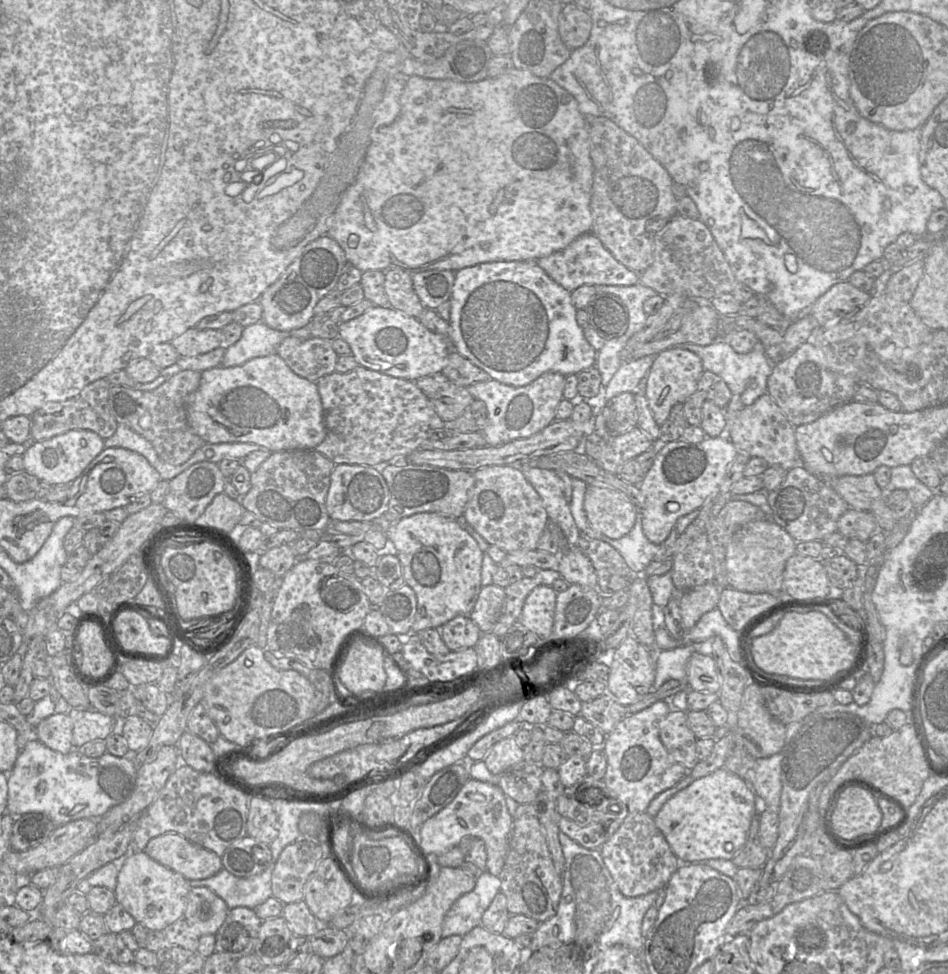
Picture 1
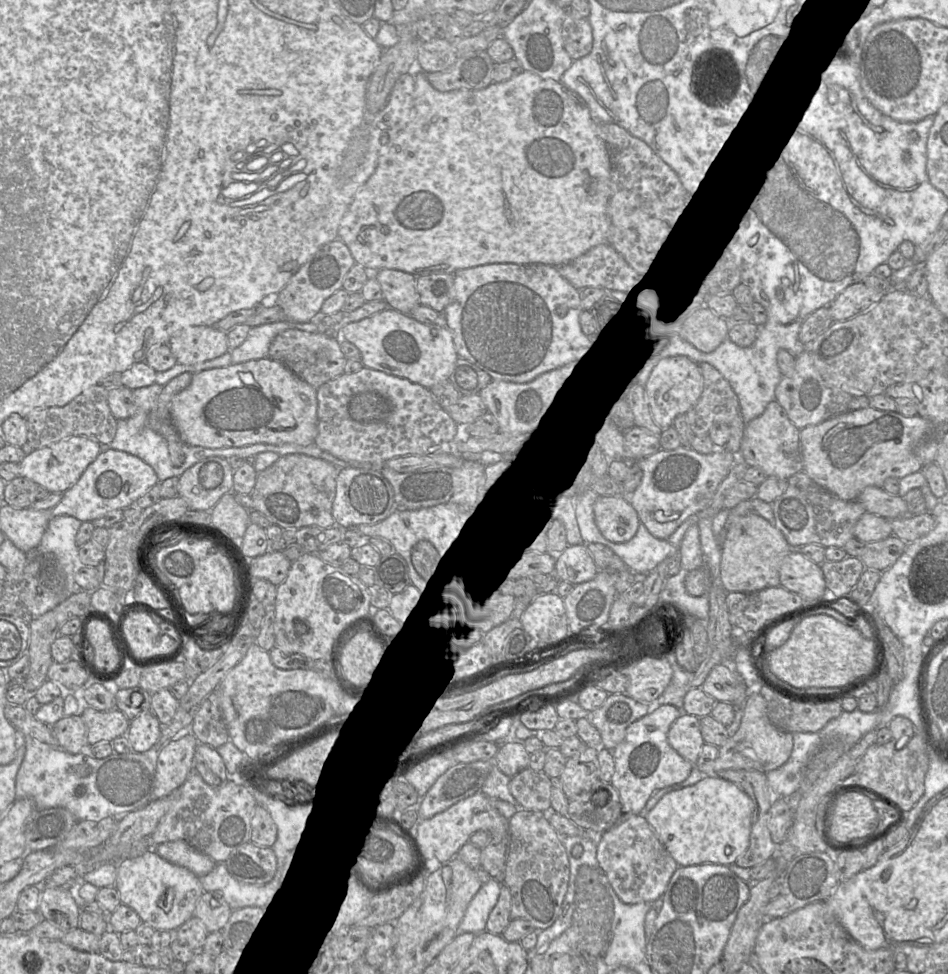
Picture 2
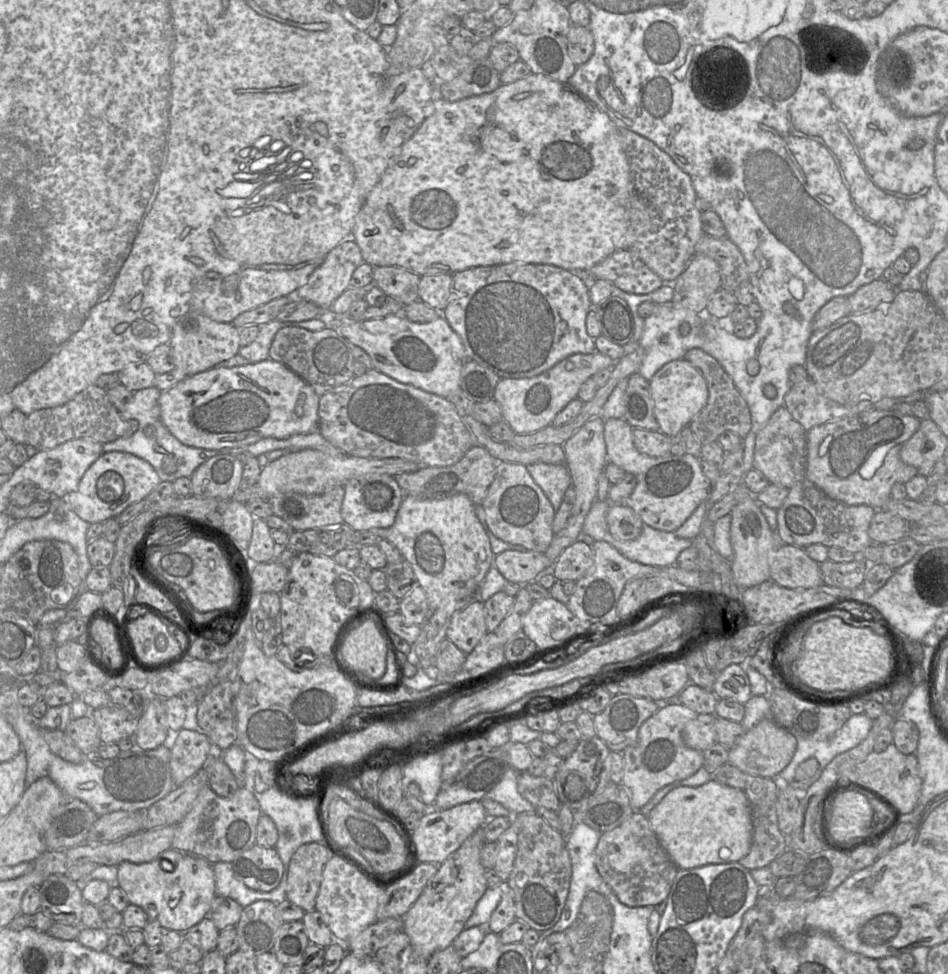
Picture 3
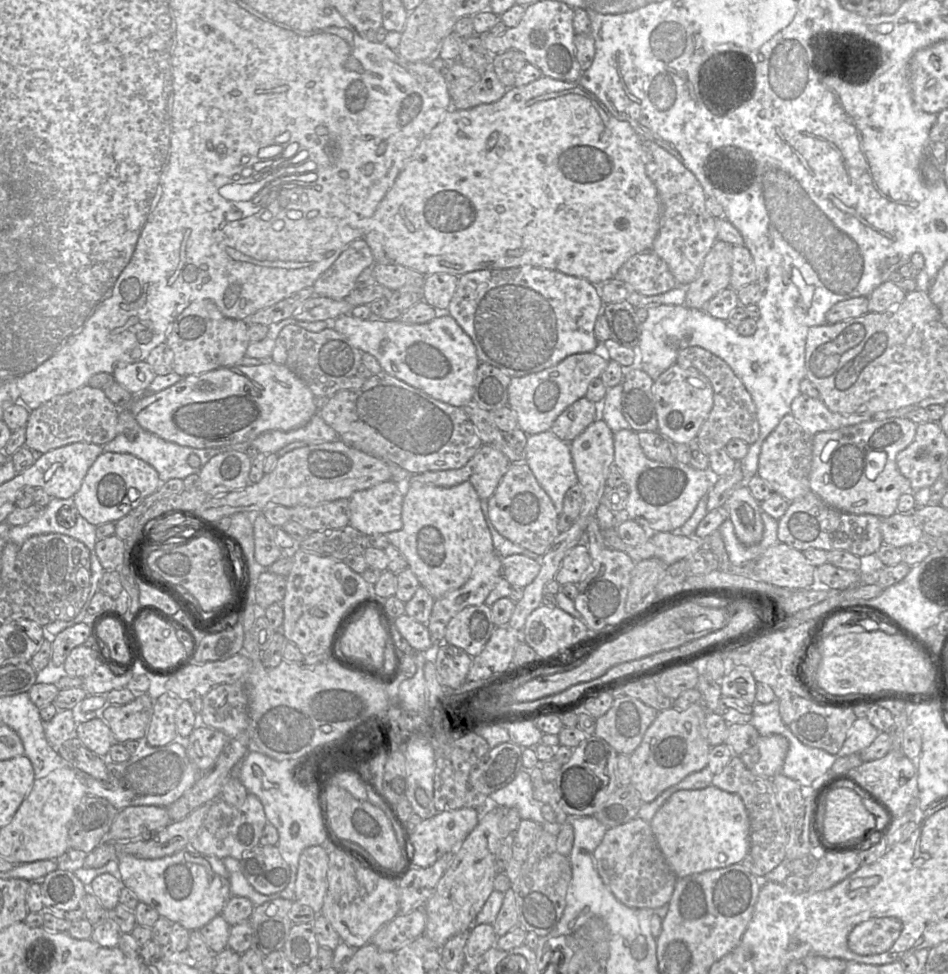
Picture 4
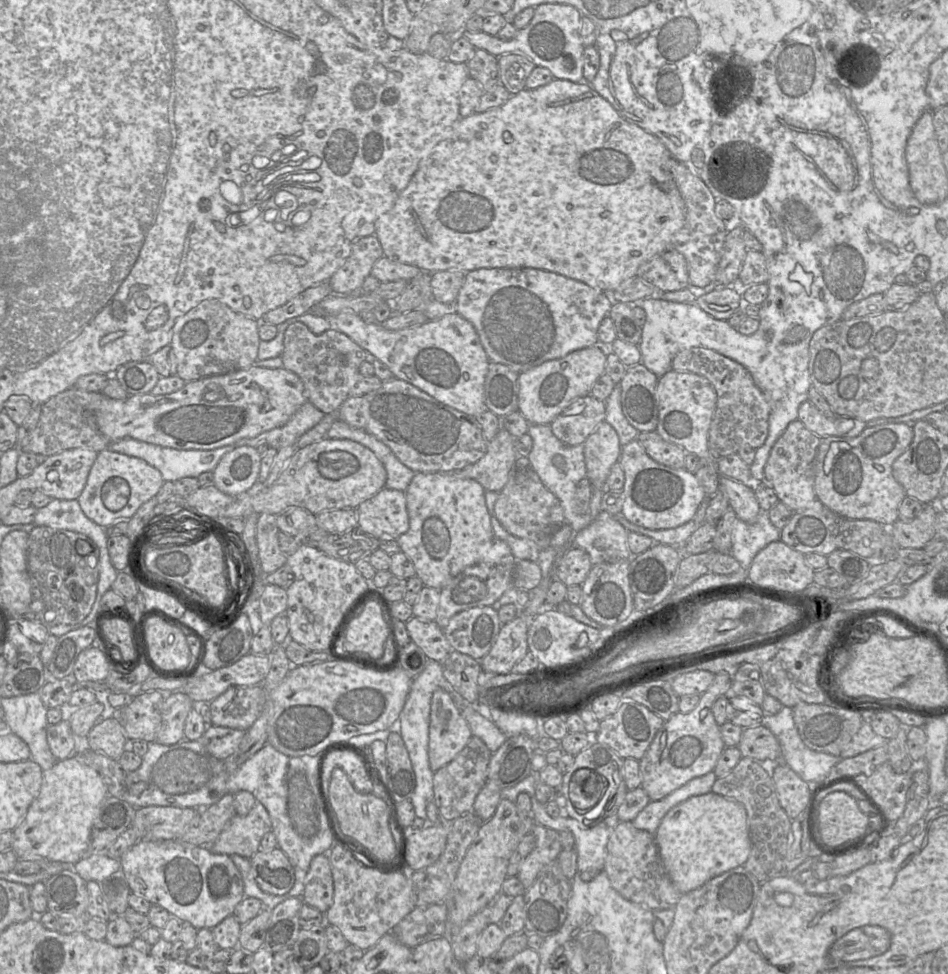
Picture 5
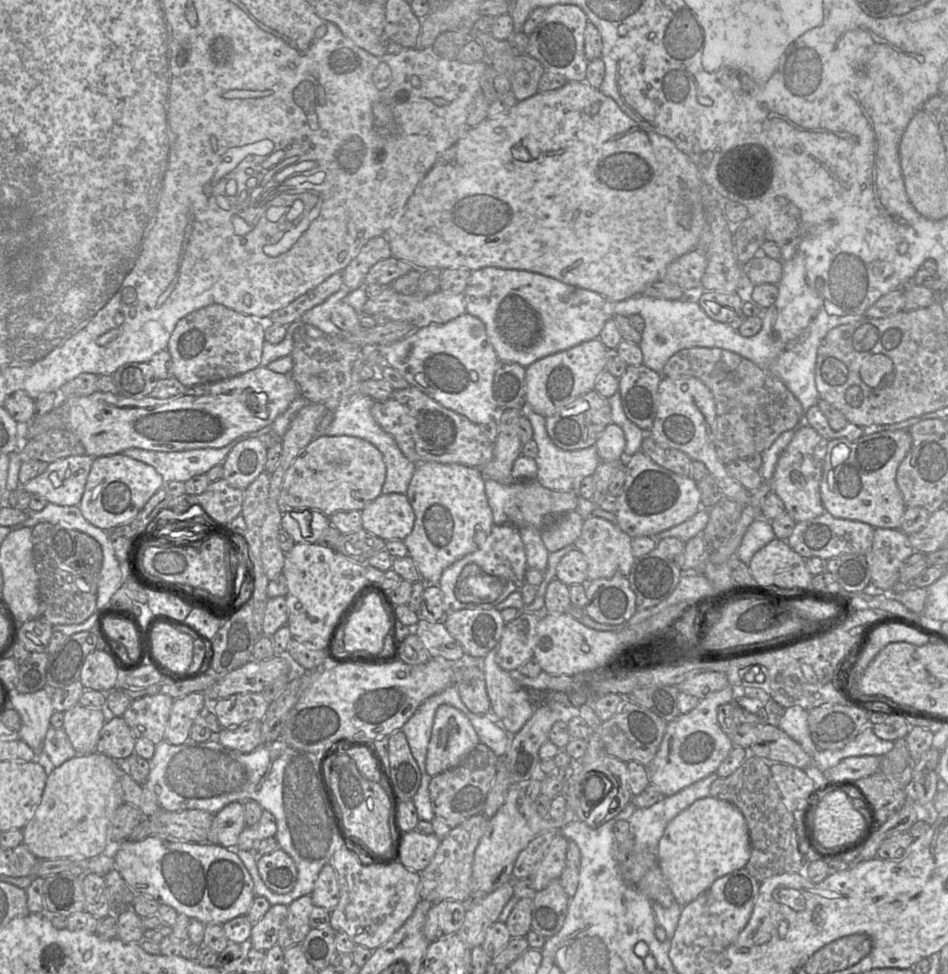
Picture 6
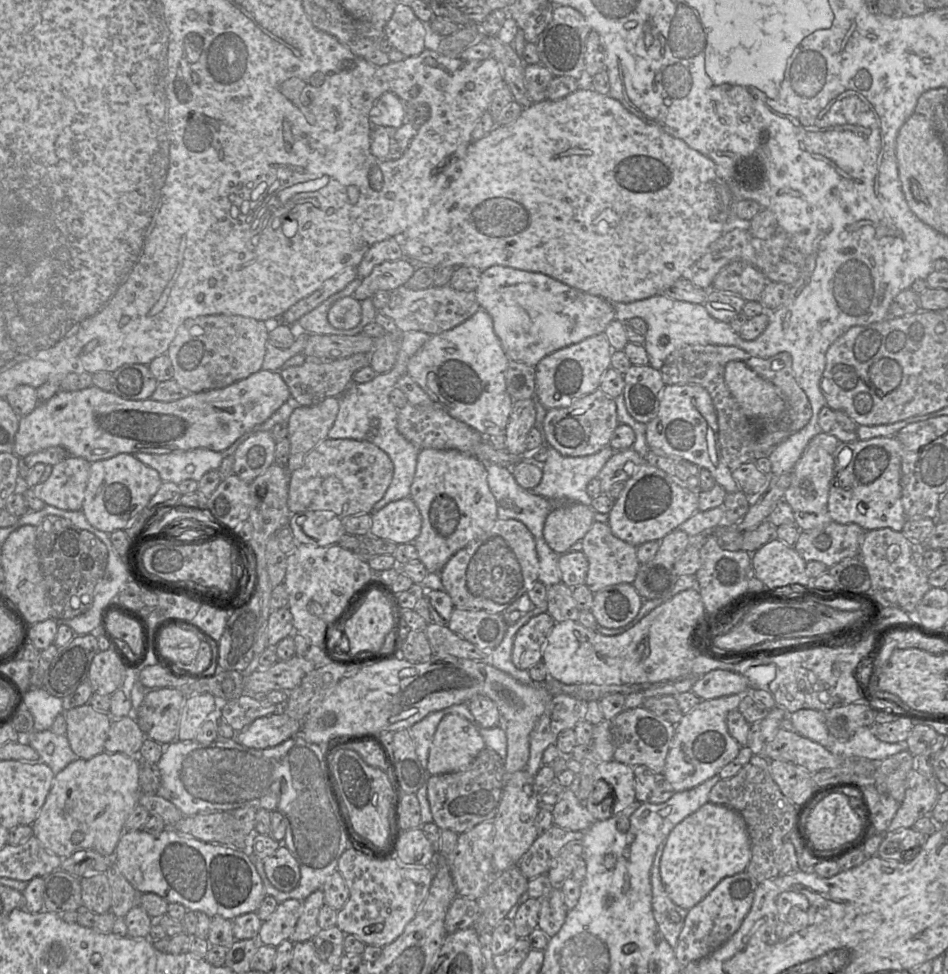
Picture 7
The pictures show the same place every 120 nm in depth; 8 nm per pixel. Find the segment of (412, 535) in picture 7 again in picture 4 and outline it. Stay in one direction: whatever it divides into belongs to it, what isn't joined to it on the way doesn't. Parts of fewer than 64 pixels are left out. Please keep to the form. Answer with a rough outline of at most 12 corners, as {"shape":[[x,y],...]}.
{"shape":[[404,485],[357,491],[349,525],[365,535],[403,527]]}

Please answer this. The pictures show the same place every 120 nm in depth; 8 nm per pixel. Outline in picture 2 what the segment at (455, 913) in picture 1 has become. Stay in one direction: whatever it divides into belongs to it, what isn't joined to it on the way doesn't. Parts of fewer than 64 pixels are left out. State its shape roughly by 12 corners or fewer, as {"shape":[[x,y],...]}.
{"shape":[[502,881],[483,883],[470,901],[457,935],[486,929]]}

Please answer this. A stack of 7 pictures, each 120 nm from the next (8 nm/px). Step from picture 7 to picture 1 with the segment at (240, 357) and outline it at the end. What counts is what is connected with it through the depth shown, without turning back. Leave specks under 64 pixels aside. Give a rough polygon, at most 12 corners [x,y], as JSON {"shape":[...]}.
{"shape":[[191,328],[171,341],[180,357],[220,347],[219,330]]}

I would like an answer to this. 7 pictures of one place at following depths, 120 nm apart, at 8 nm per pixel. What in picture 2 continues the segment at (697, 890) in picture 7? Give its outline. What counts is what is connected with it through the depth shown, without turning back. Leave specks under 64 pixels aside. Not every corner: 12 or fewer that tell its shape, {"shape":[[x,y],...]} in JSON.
{"shape":[[707,775],[641,813],[678,866],[730,866],[753,802]]}

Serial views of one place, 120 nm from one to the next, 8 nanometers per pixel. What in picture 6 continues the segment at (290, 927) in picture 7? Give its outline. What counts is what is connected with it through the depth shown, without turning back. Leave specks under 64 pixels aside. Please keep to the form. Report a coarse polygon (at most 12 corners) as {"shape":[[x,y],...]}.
{"shape":[[271,905],[251,930],[248,947],[267,951],[277,944],[288,906]]}

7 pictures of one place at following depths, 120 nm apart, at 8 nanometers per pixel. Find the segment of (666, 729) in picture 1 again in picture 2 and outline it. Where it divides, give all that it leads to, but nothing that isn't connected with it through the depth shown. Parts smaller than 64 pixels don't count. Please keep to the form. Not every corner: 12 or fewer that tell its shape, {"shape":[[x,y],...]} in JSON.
{"shape":[[681,710],[667,740],[696,766],[705,744],[700,718]]}

